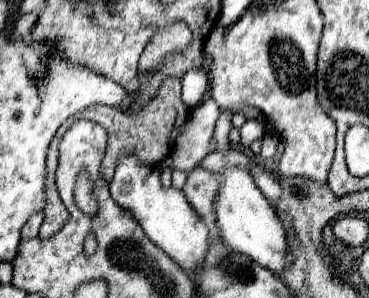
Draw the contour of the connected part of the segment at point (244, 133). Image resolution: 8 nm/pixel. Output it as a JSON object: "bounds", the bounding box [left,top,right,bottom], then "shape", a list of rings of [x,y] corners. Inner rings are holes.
{"bounds":[241,120,264,148],"shape":[[[248,120],[243,124],[243,128],[241,128],[241,144],[243,144],[245,148],[249,148],[251,142],[263,137],[264,134],[262,125],[259,122],[256,120]]]}

